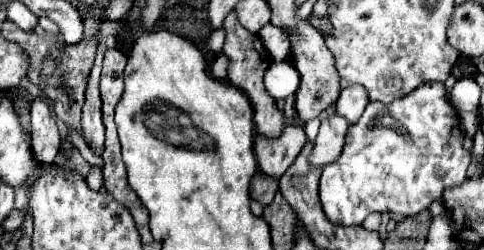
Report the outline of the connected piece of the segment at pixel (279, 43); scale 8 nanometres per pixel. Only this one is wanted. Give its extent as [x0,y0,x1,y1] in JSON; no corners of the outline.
[259,23,291,61]

